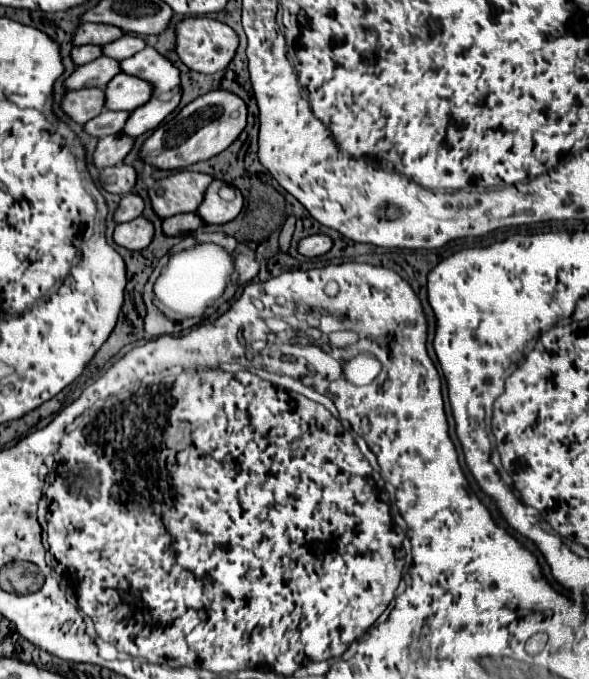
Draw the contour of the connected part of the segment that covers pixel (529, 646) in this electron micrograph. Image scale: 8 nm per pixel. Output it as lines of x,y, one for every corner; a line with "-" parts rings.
539,631
535,635
531,635
527,641
525,641
525,651
527,655
539,655
545,647
547,647
547,641
549,641
549,635
545,631

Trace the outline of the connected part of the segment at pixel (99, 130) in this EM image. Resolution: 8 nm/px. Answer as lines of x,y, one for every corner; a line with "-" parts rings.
105,109
105,111
99,113
99,117
89,119
83,125
83,129
85,129
85,133
89,133
93,137
103,139
107,135
119,133
123,129
123,123
127,121
127,117
129,117
127,111
109,111
109,109

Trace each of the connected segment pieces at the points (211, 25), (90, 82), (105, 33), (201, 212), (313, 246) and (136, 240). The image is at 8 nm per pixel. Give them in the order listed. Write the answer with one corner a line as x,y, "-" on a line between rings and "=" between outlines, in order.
187,17
175,25
175,51
189,69
199,73
223,71
233,59
237,43
237,33
231,27
209,17
=
99,57
99,59
91,61
91,63
85,63
85,65
77,67
63,81
63,87
67,91
75,91
75,89
83,89
83,87
99,87
99,89
103,89
117,73
119,73
119,61
=
81,23
73,37
71,37
71,43
73,45
105,45
105,43
111,43
115,39
119,39
123,35
121,29
117,27
111,27
111,25
97,25
97,23
=
213,181
209,187
207,187
207,193
205,193
205,199
201,201
201,205
195,209
195,213
201,217
201,221
205,225
223,225
231,219
235,219
243,207
243,197
241,193
235,195
235,199
231,201
225,201
221,199
219,195
219,189
221,189
221,181
=
311,235
297,243
297,251
299,251
299,255
311,259
311,257
325,255
331,249
331,245
333,245
333,241
327,235
=
137,217
129,223
117,225
113,231
113,241
129,251
145,249
151,243
151,239
153,239
153,225
145,217

